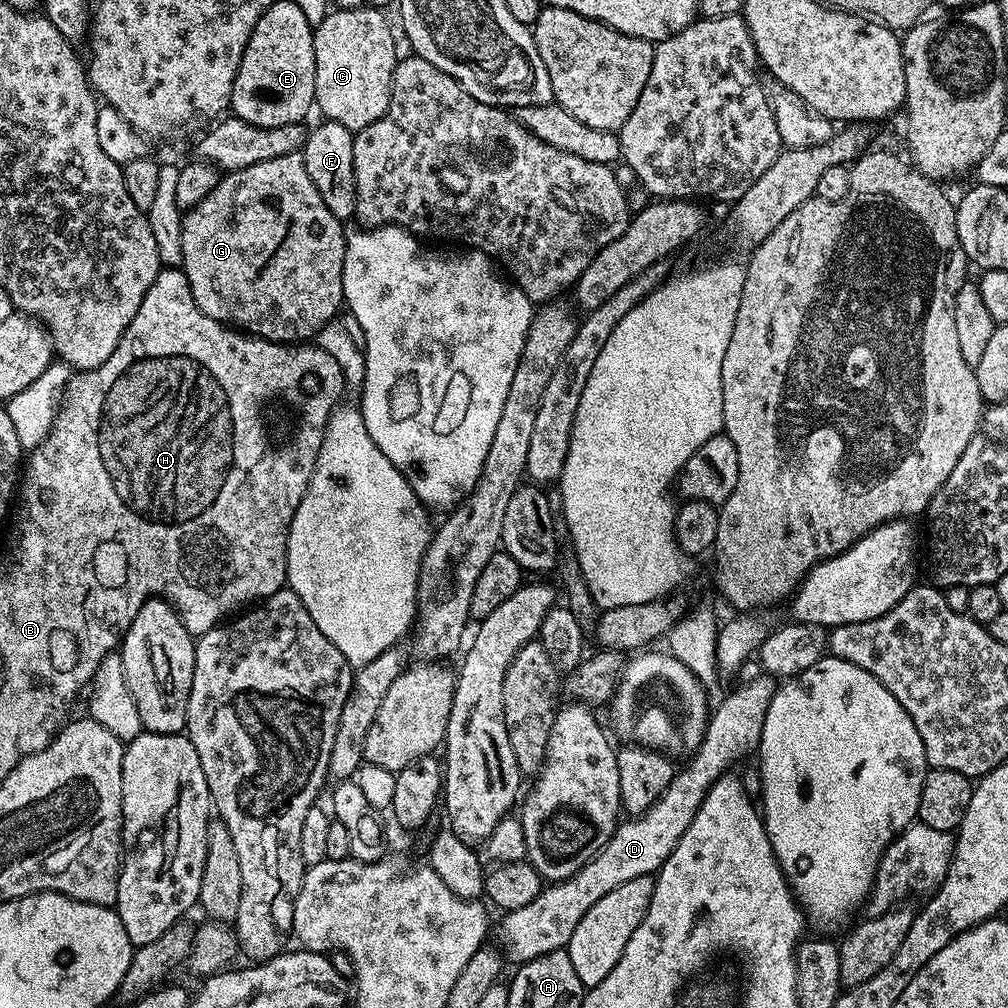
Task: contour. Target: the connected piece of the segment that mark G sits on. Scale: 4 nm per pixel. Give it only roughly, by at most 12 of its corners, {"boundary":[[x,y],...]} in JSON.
{"boundary":[[300,152],[182,216],[207,319],[296,342],[341,307],[346,233]]}

